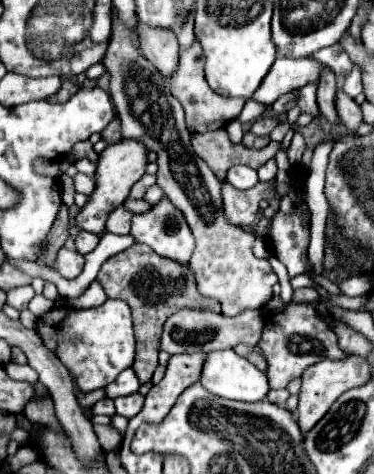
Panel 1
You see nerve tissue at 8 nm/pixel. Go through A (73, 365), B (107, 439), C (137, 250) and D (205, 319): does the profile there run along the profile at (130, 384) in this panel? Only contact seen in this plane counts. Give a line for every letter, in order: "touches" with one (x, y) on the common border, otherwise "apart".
A: touches (117, 375)
B: apart
C: touches (136, 375)
D: apart

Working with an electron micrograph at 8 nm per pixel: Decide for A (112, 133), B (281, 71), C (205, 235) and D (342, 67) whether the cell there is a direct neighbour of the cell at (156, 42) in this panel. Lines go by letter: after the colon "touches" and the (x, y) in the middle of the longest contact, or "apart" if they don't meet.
A: apart
B: apart
C: touches (145, 56)
D: apart

